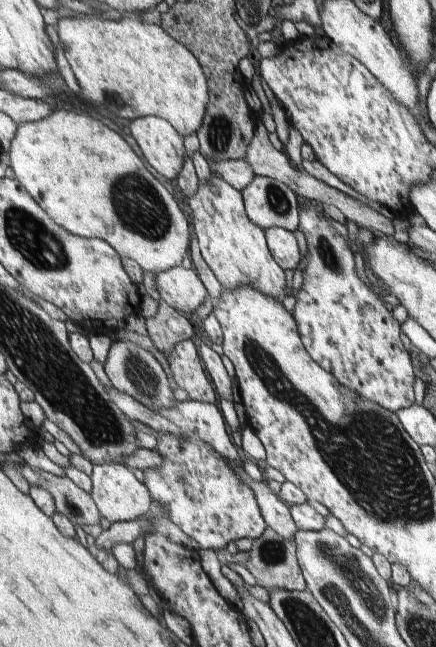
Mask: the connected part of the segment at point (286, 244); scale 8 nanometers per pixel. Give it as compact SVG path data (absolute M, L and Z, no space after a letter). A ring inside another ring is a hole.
M272 227L266 230L267 245L271 249L271 253L284 270L295 270L300 262L300 250L298 250L298 242L294 238L292 231Z

